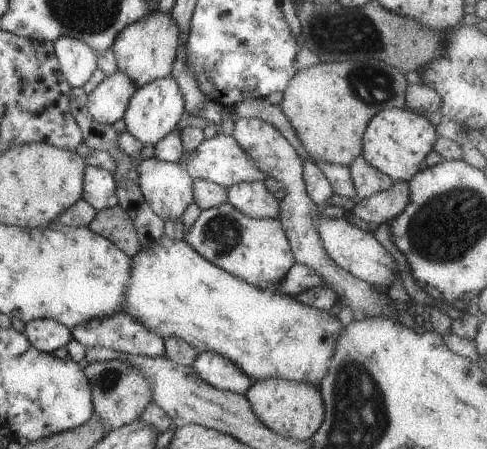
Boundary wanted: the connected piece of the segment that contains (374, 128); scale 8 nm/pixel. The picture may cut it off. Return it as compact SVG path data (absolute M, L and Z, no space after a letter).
M400 105L375 115L364 134L362 157L393 182L409 182L423 169L425 159L433 150L438 135L427 117Z

